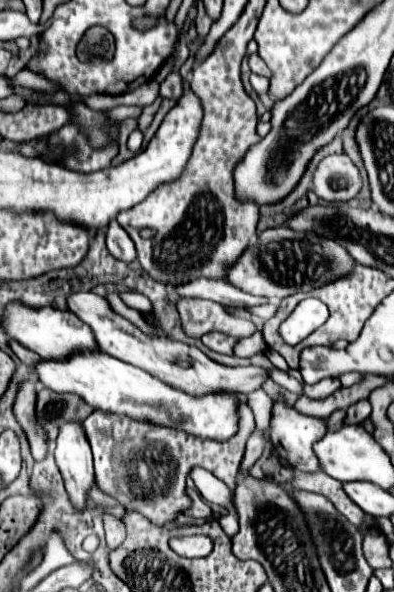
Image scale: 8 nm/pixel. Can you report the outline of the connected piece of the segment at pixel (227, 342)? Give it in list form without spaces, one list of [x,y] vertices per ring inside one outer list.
[[[205,333],[201,337],[201,343],[217,353],[225,353],[225,355],[233,355],[233,345],[237,343],[237,339],[225,335],[225,333]]]

